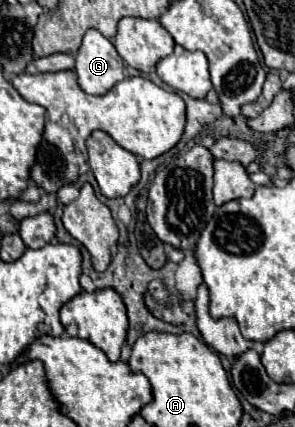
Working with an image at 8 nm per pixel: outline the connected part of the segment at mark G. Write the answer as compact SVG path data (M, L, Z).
M97 29L83 35L83 43L75 57L75 73L79 85L89 95L105 95L115 83L125 79L125 63L113 43Z

